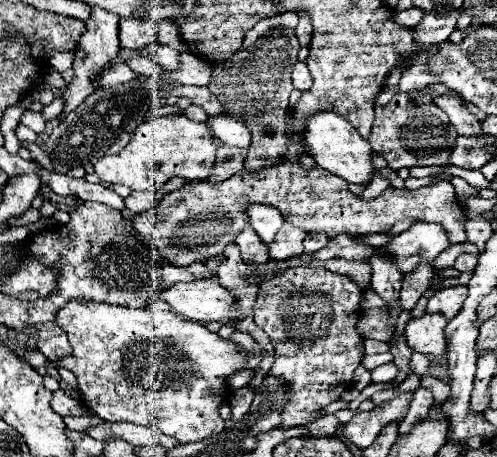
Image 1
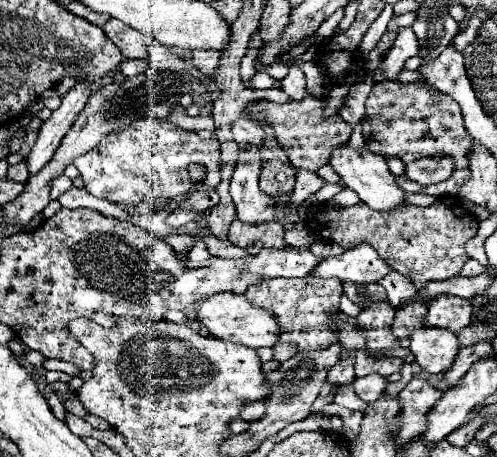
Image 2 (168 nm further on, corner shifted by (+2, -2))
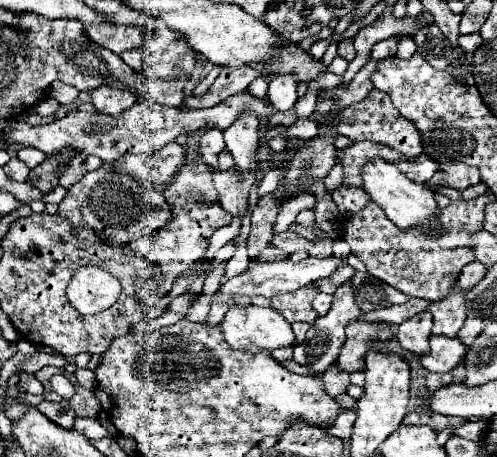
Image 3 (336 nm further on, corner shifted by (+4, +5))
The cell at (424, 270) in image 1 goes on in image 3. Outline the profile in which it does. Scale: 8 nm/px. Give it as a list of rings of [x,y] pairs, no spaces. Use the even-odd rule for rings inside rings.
[[[426,311],[400,323],[398,341],[400,341],[402,349],[406,349],[414,355],[426,355],[430,351],[430,345],[428,345],[430,329],[432,329],[432,315]]]

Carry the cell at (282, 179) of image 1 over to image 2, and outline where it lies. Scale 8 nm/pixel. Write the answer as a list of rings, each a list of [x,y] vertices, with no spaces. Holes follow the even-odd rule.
[[[438,196],[430,206],[404,202],[392,212],[378,212],[366,204],[344,208],[324,202],[314,206],[308,228],[316,240],[336,242],[346,250],[360,242],[370,244],[394,270],[408,276],[416,288],[422,288],[428,280],[446,280],[460,274],[462,264],[468,260],[464,244],[474,238],[478,230],[478,220],[470,216],[464,204],[452,196]]]

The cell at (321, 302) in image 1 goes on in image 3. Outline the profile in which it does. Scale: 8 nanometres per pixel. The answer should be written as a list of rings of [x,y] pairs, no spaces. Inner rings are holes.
[[[308,285],[300,291],[292,291],[292,293],[280,293],[270,301],[270,307],[280,311],[284,315],[284,319],[288,319],[288,323],[296,323],[296,321],[306,321],[306,323],[314,323],[316,321],[316,311],[312,309],[312,299],[318,291]]]

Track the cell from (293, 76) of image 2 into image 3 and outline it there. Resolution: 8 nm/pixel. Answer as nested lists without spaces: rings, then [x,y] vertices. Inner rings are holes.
[[[272,77],[270,89],[268,89],[268,101],[276,111],[288,111],[294,107],[298,95],[296,95],[296,81],[292,77]]]

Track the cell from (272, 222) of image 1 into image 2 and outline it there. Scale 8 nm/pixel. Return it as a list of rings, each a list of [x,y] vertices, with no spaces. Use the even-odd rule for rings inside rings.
[[[238,164],[230,180],[230,196],[236,204],[238,218],[248,224],[276,220],[278,204],[258,186],[260,164]]]

